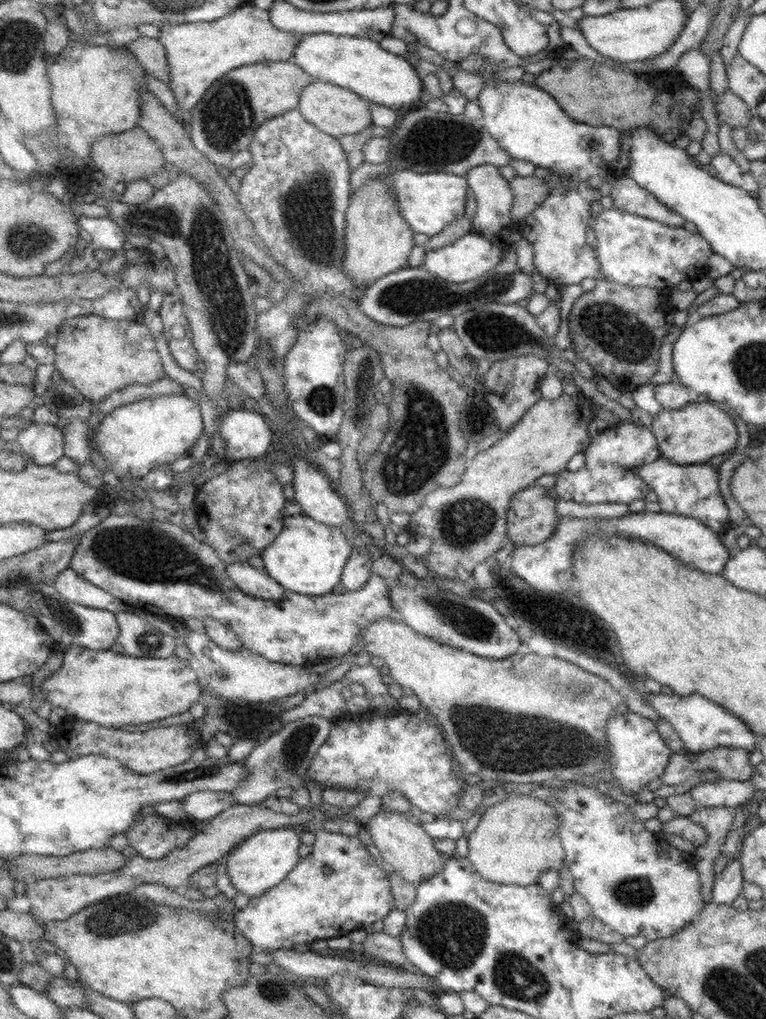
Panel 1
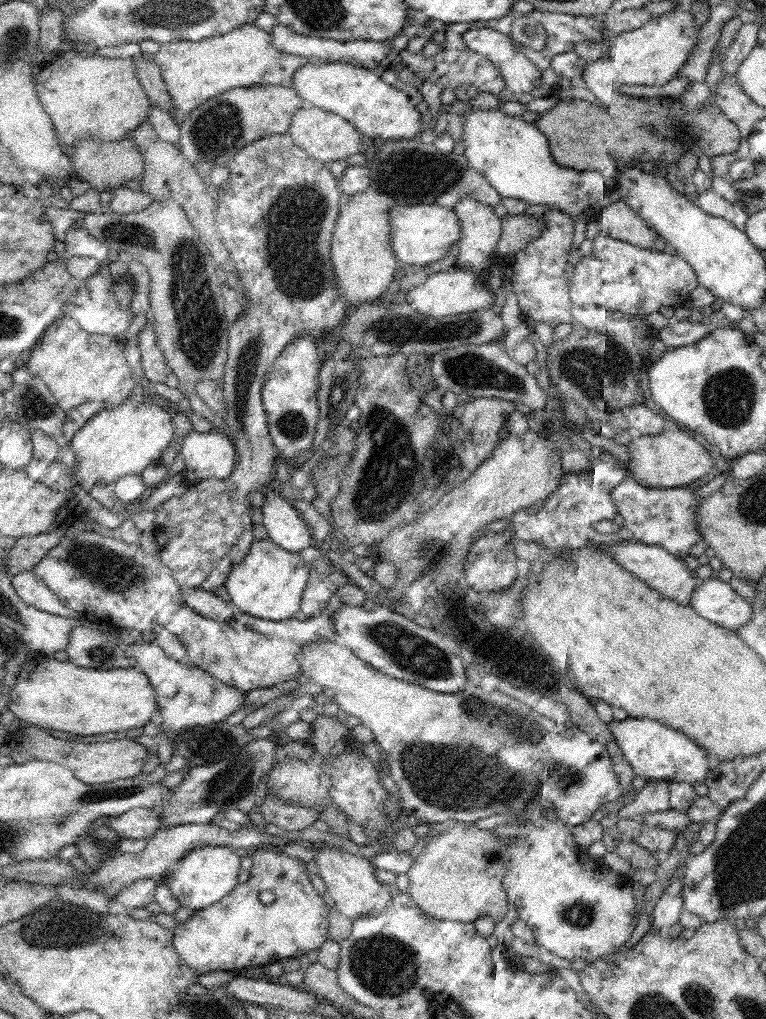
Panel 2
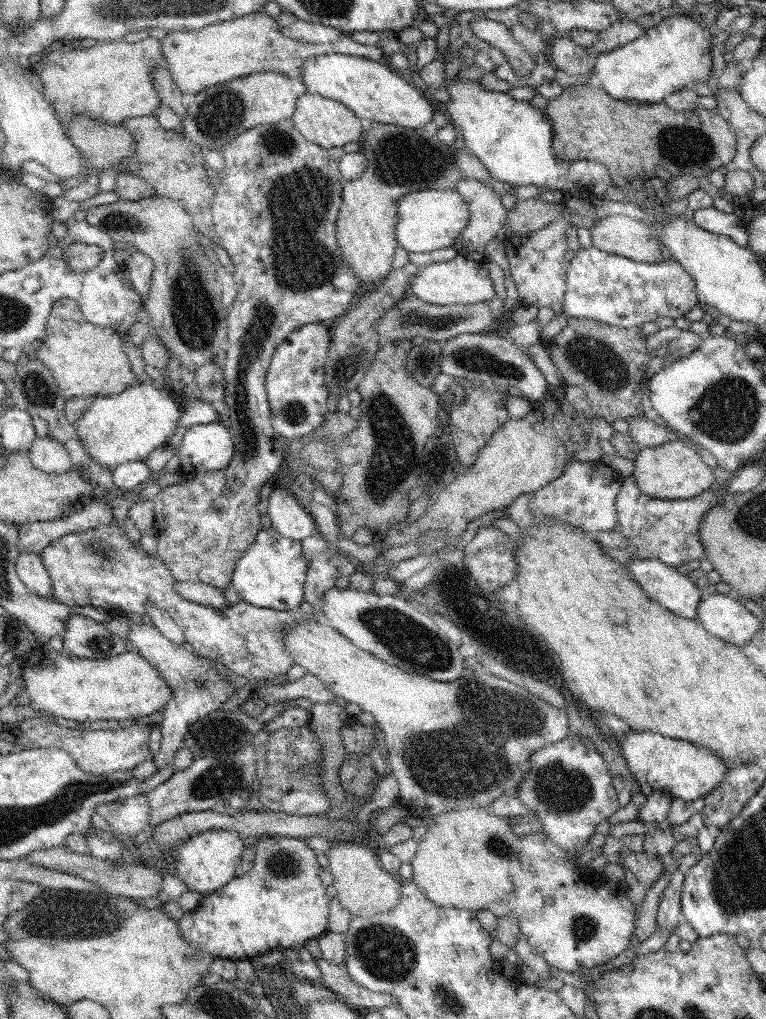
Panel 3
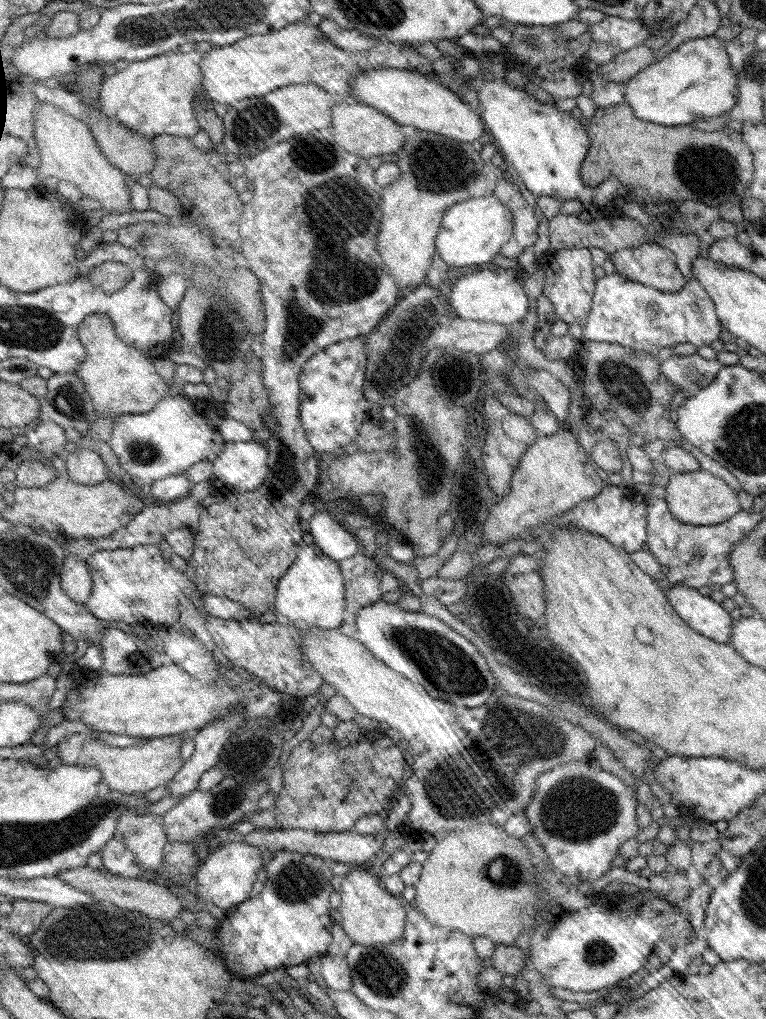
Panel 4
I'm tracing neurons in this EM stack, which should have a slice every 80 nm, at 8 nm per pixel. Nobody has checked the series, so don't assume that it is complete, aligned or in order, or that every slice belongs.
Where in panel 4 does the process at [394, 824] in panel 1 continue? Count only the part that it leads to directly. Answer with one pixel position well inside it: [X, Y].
[370, 916]

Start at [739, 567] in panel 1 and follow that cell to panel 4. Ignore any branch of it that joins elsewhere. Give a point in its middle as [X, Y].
[758, 641]

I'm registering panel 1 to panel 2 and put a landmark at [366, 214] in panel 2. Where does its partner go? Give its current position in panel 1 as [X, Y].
[381, 185]

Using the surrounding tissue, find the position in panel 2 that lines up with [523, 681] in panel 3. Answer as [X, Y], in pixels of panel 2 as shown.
[522, 693]

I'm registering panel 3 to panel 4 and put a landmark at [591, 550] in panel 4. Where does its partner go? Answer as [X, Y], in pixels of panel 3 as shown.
[558, 528]

